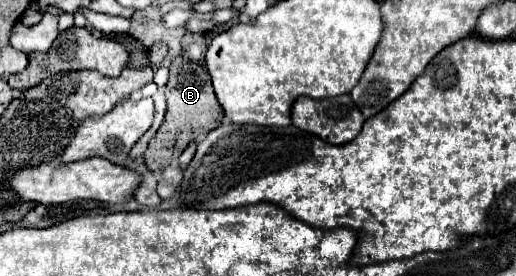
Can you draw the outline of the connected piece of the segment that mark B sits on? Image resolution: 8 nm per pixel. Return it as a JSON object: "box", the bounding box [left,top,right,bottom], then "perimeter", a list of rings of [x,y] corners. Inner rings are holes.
{"box":[143,33,223,171],"perimeter":[[[185,33],[183,35],[183,53],[179,57],[175,57],[171,61],[171,73],[169,73],[169,81],[167,81],[167,113],[165,113],[165,121],[159,127],[159,131],[155,133],[155,137],[151,139],[143,159],[149,171],[163,171],[165,167],[169,167],[171,163],[175,163],[179,159],[179,155],[183,153],[183,149],[191,143],[191,141],[199,141],[203,139],[205,133],[209,133],[211,129],[219,127],[223,123],[223,109],[219,109],[217,101],[215,101],[215,93],[211,89],[211,81],[207,75],[207,67],[205,67],[205,49],[207,49],[207,41],[203,33]]]}

